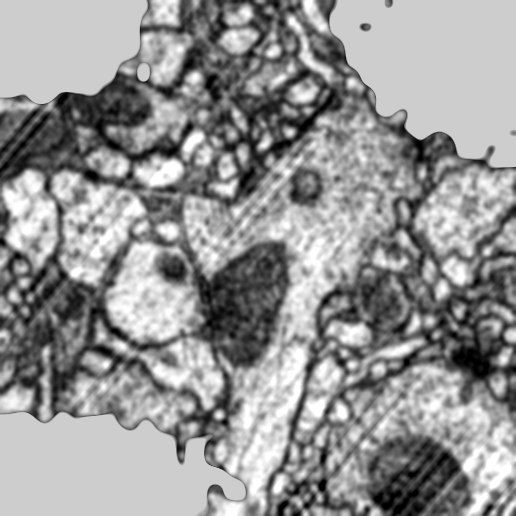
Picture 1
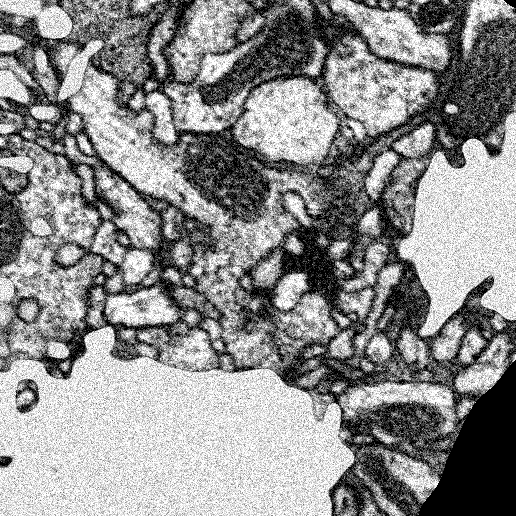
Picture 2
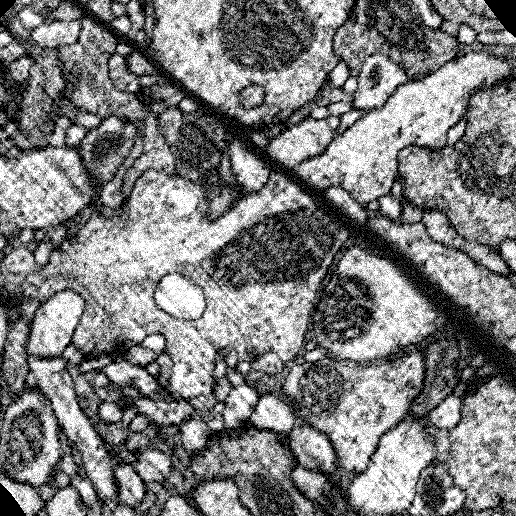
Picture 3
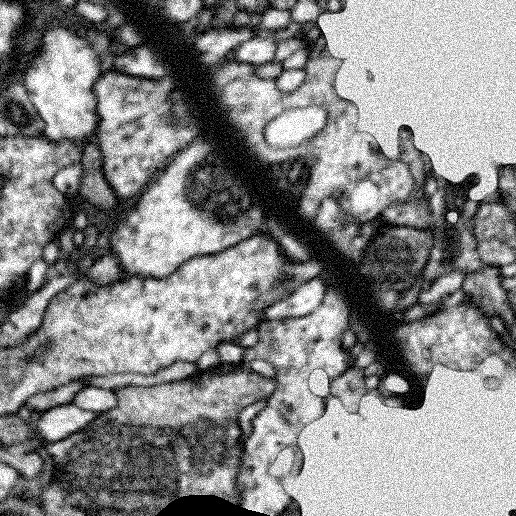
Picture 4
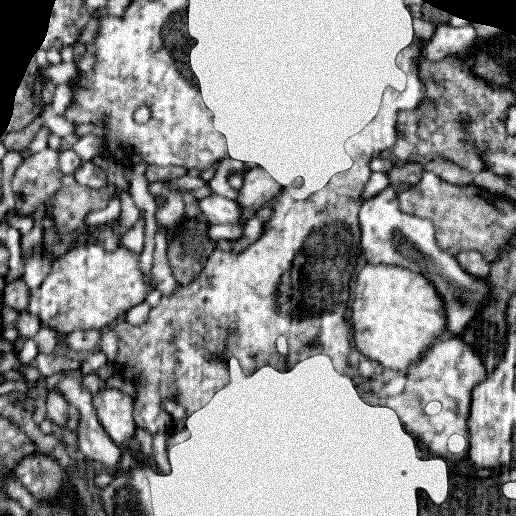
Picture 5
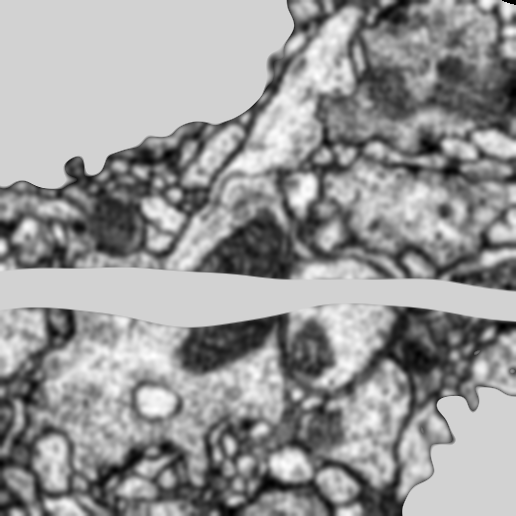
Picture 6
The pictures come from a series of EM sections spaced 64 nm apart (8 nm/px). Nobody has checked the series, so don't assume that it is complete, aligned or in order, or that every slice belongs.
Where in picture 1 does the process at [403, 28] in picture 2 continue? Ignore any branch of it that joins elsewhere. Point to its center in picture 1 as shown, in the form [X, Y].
[31, 230]

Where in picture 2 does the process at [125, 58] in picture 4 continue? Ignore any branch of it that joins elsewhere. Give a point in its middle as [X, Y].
[419, 141]

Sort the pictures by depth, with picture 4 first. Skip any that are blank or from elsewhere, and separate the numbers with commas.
4, 3, 6, 1, 5, 2

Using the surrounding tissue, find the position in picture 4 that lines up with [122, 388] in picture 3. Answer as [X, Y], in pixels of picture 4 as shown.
[287, 21]

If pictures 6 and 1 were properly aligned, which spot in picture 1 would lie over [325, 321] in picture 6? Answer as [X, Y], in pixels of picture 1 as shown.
[161, 302]

